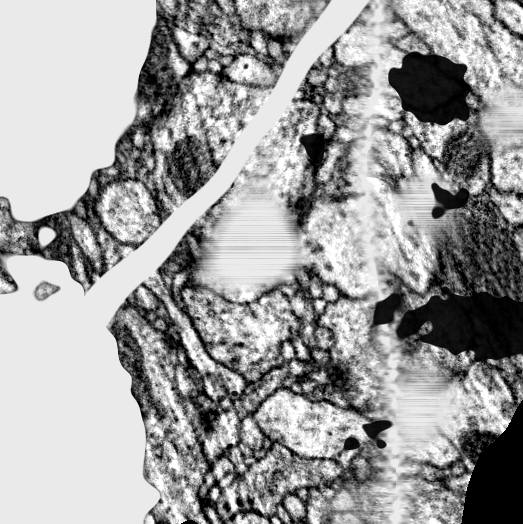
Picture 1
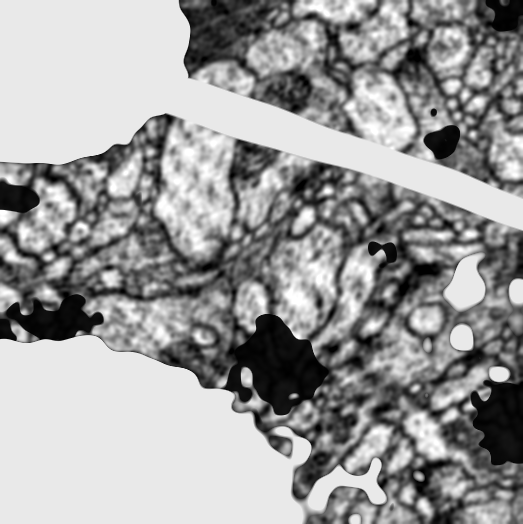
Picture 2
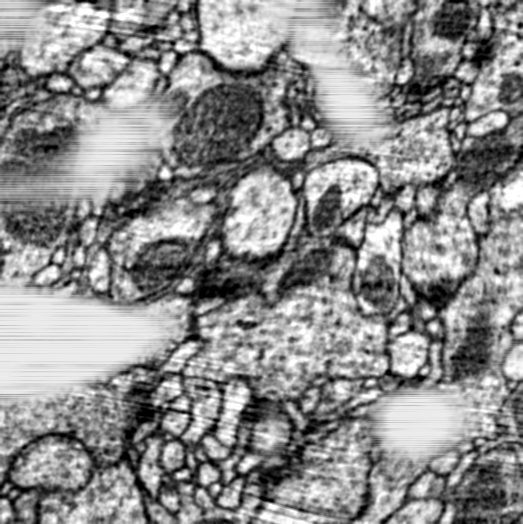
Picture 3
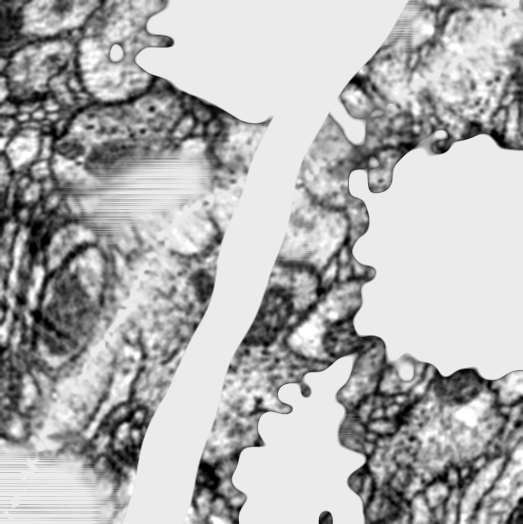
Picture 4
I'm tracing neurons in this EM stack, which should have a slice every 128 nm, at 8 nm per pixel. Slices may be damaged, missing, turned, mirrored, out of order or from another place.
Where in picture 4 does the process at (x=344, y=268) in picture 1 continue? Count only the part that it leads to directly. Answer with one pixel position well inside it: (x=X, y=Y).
(x=126, y=40)

